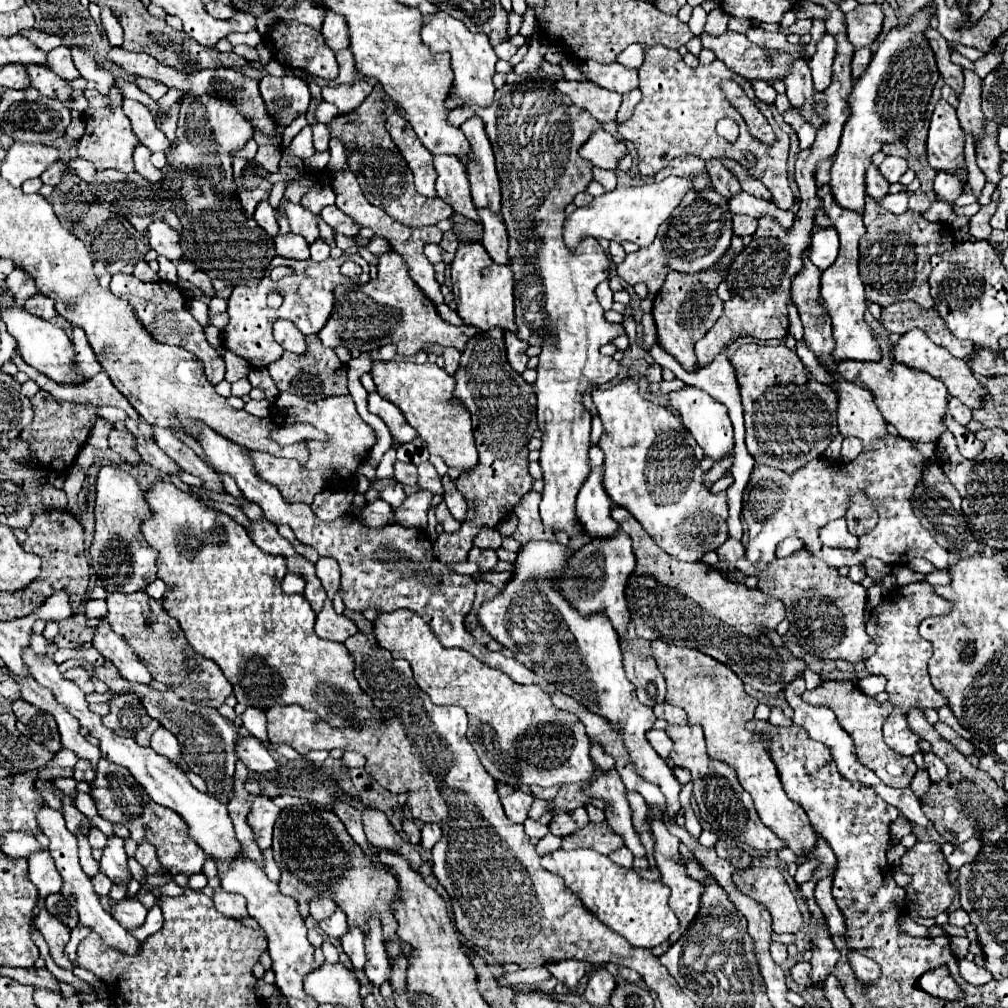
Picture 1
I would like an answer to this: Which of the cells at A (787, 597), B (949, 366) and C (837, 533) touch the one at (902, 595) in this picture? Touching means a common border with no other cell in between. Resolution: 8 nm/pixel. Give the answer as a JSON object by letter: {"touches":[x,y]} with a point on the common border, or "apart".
{"A":{"touches":[873,640]},"B":"apart","C":"apart"}

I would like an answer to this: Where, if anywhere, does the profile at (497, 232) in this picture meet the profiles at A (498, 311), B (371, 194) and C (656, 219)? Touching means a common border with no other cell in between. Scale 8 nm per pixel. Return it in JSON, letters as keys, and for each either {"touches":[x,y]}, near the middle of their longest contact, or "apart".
{"A":{"touches":[490,256]},"B":"apart","C":"apart"}

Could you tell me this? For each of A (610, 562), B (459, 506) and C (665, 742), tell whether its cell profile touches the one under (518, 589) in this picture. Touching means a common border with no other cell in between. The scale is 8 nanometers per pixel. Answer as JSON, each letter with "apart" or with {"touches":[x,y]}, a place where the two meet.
{"A":{"touches":[575,606]},"B":"apart","C":{"touches":[653,747]}}

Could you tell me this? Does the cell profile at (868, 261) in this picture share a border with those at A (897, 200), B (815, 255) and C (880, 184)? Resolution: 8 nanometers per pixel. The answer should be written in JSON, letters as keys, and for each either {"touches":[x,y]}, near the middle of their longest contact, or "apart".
{"A":{"touches":[890,211]},"B":"apart","C":{"touches":[872,198]}}

